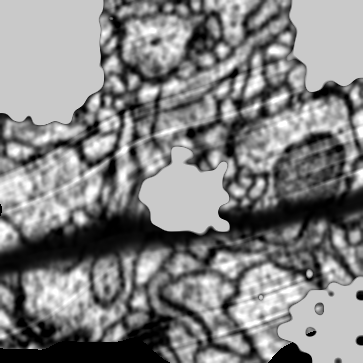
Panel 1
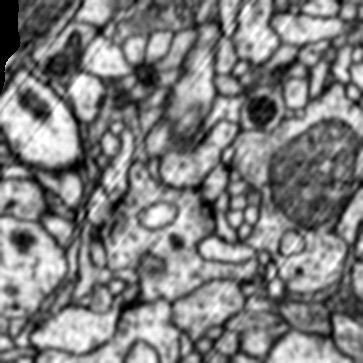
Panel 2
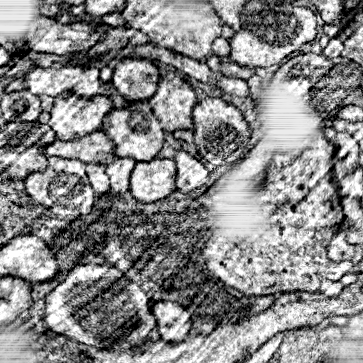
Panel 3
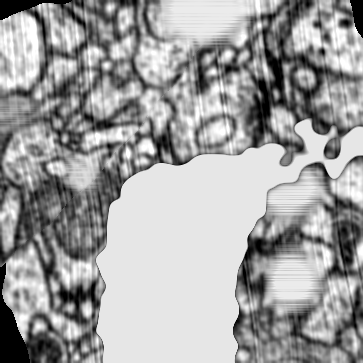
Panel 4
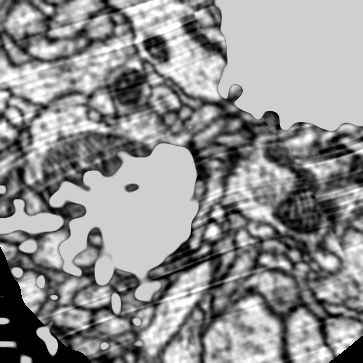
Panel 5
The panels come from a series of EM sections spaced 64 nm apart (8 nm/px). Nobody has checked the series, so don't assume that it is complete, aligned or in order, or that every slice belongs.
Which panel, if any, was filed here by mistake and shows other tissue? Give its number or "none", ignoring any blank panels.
3

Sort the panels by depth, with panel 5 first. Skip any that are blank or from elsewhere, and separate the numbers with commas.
5, 2, 4, 1

